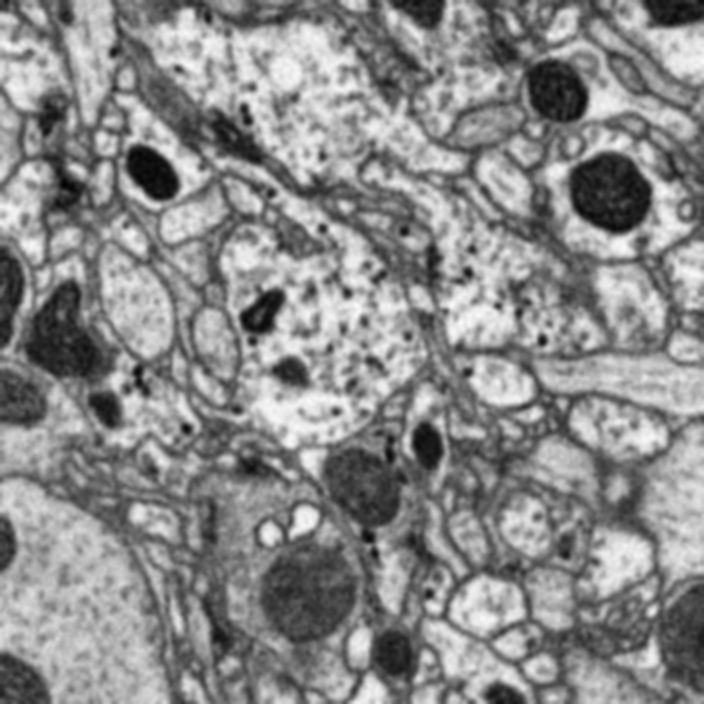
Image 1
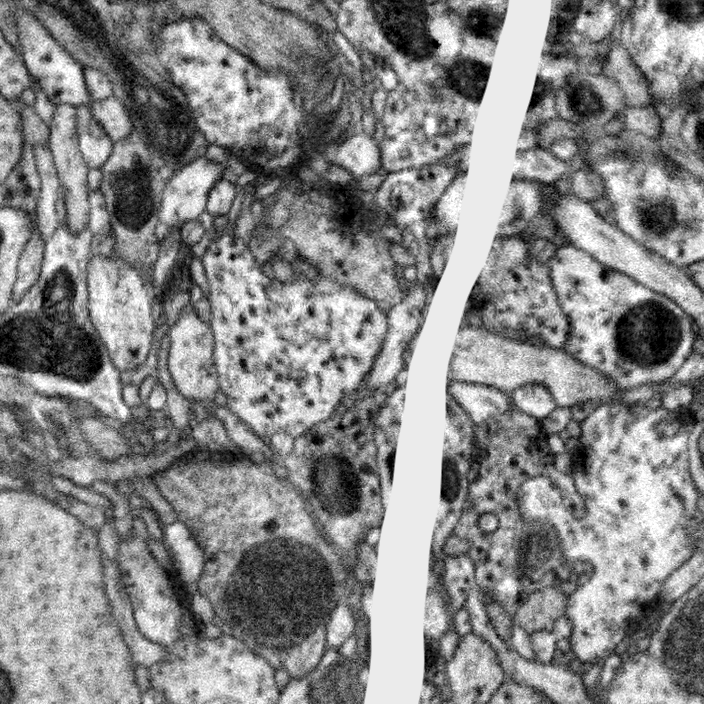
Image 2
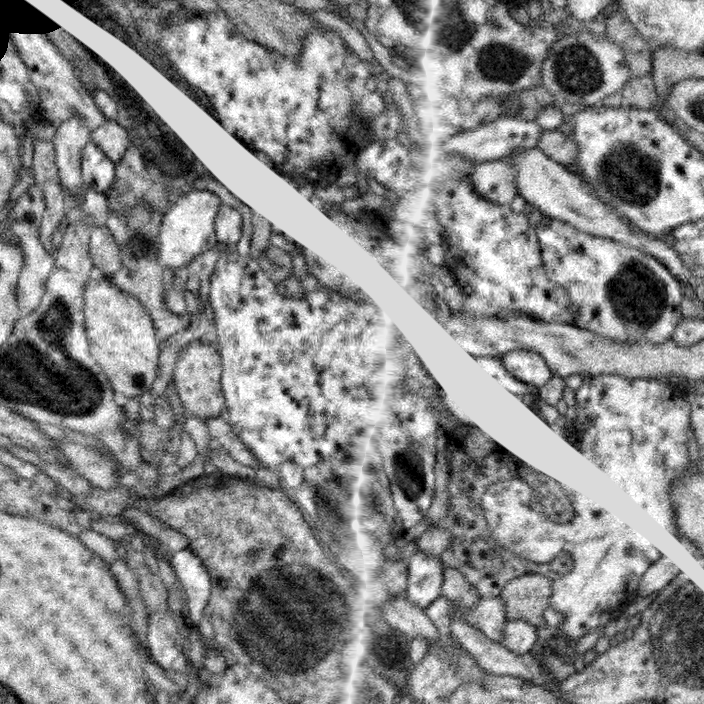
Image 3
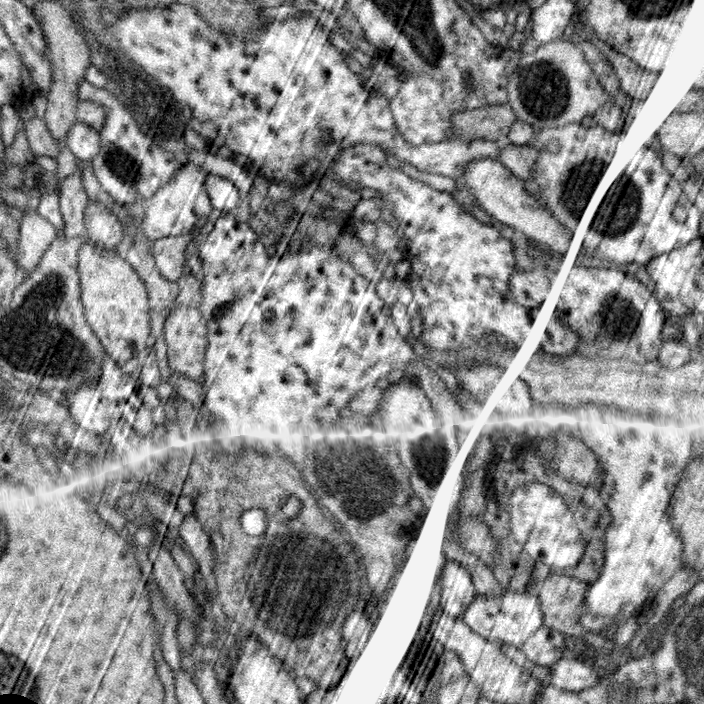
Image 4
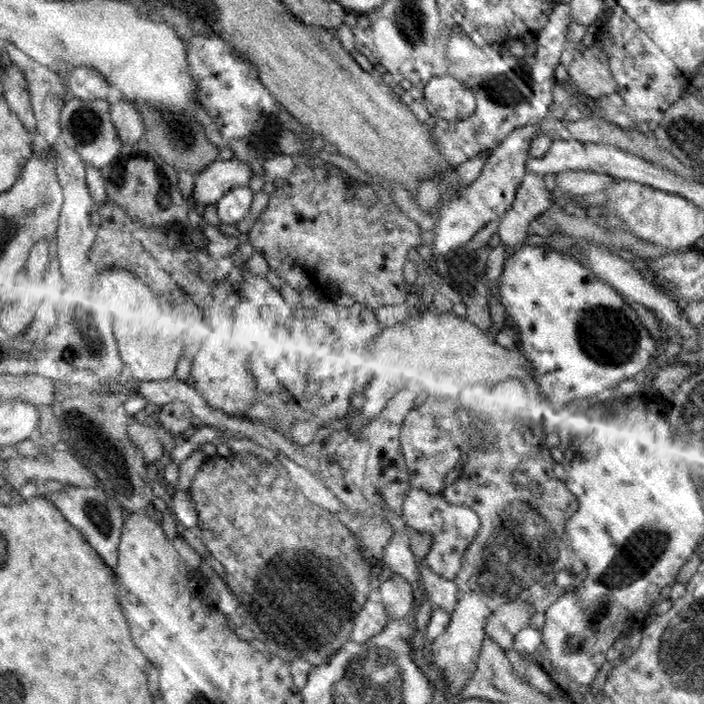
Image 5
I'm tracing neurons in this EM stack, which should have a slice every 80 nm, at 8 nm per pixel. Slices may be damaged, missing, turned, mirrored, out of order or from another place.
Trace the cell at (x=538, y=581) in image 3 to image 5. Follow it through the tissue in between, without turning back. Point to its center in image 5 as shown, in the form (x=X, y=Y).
(x=510, y=618)

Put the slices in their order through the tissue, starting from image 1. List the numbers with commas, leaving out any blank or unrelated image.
1, 4, 3, 2, 5

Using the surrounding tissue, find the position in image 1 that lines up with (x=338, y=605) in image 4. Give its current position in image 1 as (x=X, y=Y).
(x=344, y=614)

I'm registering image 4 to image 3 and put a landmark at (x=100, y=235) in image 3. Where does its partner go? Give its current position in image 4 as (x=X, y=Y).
(x=93, y=206)

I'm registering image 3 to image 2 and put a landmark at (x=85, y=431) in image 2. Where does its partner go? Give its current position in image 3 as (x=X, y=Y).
(x=84, y=461)

